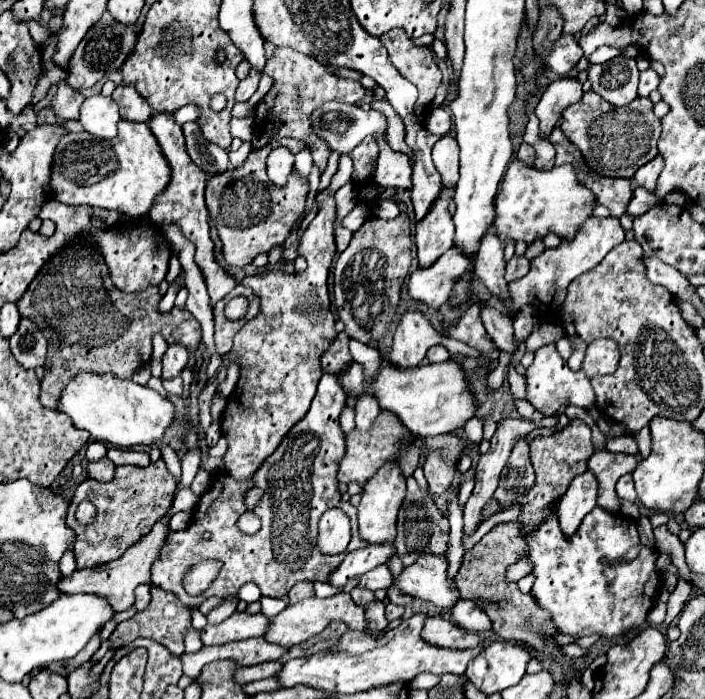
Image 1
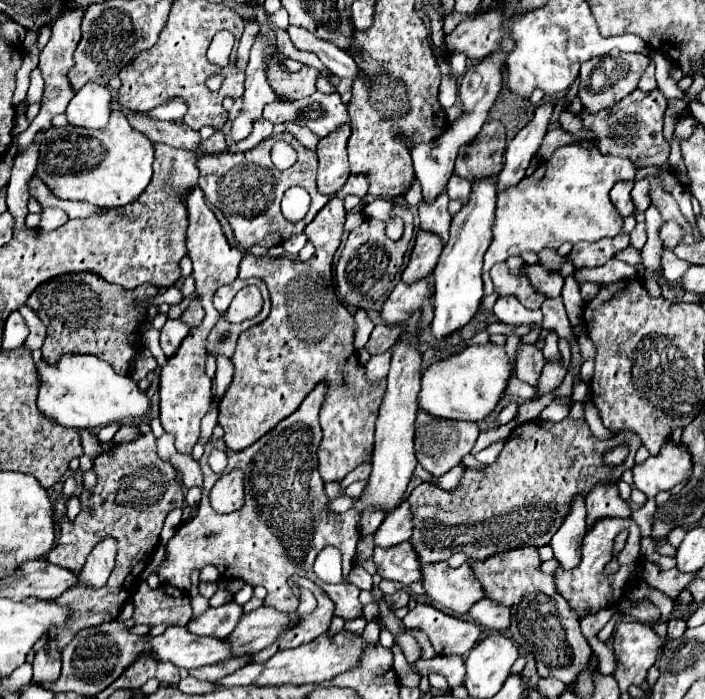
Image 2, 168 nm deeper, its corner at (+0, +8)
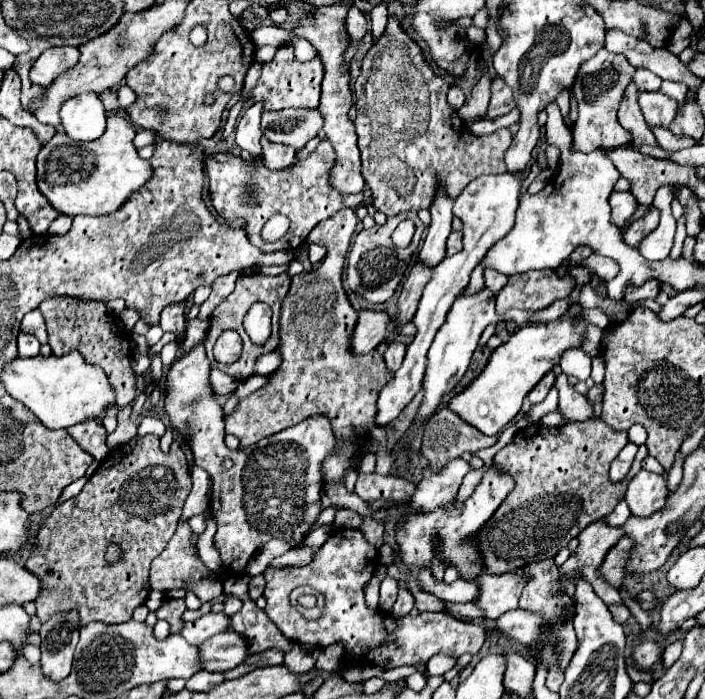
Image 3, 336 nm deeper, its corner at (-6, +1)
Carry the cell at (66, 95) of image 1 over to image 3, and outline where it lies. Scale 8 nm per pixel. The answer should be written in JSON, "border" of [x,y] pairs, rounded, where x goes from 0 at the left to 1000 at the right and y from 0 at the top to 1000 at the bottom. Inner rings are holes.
{"border":[[[72,69],[64,72],[50,92],[44,94],[44,117],[55,123],[70,123],[87,103],[101,97],[112,86],[112,72],[109,69]]]}

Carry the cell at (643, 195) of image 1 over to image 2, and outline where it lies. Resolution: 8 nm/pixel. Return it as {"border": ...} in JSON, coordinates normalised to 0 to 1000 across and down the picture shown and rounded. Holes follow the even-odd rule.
{"border":[[[878,259],[870,270],[867,270],[867,290],[872,293],[872,299],[889,310],[901,305],[901,293],[895,288],[895,270],[898,270],[898,259]]]}

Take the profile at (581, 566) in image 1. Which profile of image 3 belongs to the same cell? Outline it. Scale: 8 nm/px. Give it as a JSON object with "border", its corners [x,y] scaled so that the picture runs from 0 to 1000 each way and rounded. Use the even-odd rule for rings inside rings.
{"border":[[[884,767],[884,770],[875,775],[875,781],[870,781],[870,784],[864,787],[864,793],[861,793],[861,798],[858,798],[855,810],[852,810],[855,827],[858,827],[867,838],[872,838],[872,841],[881,838],[881,830],[884,830],[884,824],[887,824],[889,793],[895,790],[895,784],[898,784],[898,775],[895,775],[889,767]]]}

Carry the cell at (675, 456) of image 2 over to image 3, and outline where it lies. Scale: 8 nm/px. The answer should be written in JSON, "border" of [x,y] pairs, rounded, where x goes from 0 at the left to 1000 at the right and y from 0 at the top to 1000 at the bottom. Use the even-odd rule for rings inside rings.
{"border":[[[909,672],[904,681],[898,681],[887,704],[887,715],[895,727],[895,735],[906,741],[918,741],[935,727],[940,727],[946,710],[946,684],[918,672]]]}

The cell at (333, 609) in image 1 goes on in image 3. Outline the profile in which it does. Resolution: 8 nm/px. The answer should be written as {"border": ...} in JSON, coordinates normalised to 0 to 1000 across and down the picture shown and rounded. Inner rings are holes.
{"border":[[[330,901],[299,910],[294,921],[282,924],[282,944],[288,944],[285,959],[319,961],[339,953],[353,938],[353,924],[345,910]]]}

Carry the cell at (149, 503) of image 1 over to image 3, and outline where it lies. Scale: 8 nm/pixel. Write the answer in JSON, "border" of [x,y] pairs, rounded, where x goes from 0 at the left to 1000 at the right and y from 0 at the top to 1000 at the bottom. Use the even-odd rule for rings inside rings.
{"border":[[[217,621],[203,624],[203,627],[200,627],[200,624],[191,624],[191,627],[186,627],[180,635],[172,635],[172,638],[166,638],[163,644],[157,644],[157,647],[152,649],[152,658],[146,658],[143,667],[138,670],[138,675],[123,687],[123,692],[118,695],[118,701],[112,704],[112,710],[95,715],[92,721],[84,721],[84,724],[67,738],[67,744],[58,750],[58,755],[55,755],[55,761],[52,761],[52,773],[50,773],[50,778],[47,778],[44,795],[41,795],[38,804],[35,804],[35,813],[38,813],[41,818],[47,818],[50,824],[55,824],[55,830],[58,830],[58,850],[55,850],[52,858],[50,858],[55,887],[58,887],[58,890],[67,890],[78,876],[87,876],[87,873],[95,873],[95,870],[106,870],[106,867],[112,870],[115,893],[126,893],[126,890],[135,890],[135,887],[149,890],[149,893],[172,893],[172,890],[186,887],[189,873],[191,873],[194,867],[206,864],[206,858],[209,858],[209,850],[211,850],[211,810],[214,810],[217,798],[223,798],[223,795],[234,787],[234,781],[240,778],[240,773],[243,773],[243,767],[245,767],[245,761],[248,761],[248,755],[251,755],[251,747],[254,747],[254,741],[257,741],[257,727],[260,727],[260,721],[262,721],[268,704],[271,704],[271,678],[268,678],[268,667],[265,667],[262,649],[260,649],[260,644],[257,644],[257,638],[254,638],[254,629],[245,629],[240,647],[228,647],[228,641],[226,641],[226,627],[217,624]],[[157,775],[166,778],[166,781],[172,784],[172,790],[174,790],[172,801],[166,801],[166,804],[152,804],[152,801],[149,801],[149,790],[152,790],[152,781],[155,781]]]}

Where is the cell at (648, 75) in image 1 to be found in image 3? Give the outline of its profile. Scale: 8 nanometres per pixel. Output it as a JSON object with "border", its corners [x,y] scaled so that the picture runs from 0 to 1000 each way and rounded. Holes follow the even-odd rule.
{"border":[[[904,97],[901,109],[898,109],[898,117],[906,123],[906,129],[935,129],[938,123],[938,112],[929,109],[926,103],[915,100],[915,97]]]}

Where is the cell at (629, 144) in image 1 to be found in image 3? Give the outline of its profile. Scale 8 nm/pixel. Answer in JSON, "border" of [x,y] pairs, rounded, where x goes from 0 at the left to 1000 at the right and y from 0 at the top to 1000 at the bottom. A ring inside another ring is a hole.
{"border":[[[938,129],[906,132],[906,152],[921,180],[946,183],[960,163],[960,143],[943,137]]]}

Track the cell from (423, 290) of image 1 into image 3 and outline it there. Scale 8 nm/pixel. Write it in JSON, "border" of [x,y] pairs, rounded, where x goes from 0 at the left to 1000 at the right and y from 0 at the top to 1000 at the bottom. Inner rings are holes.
{"border":[[[529,443],[509,446],[504,475],[498,478],[498,501],[504,506],[523,506],[549,484],[552,461],[555,452],[549,446],[529,446]]]}

